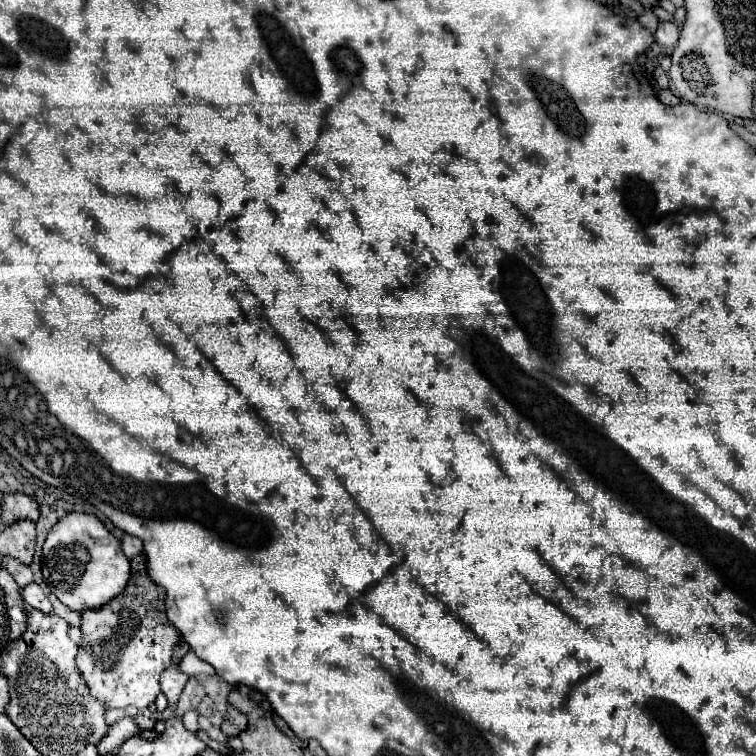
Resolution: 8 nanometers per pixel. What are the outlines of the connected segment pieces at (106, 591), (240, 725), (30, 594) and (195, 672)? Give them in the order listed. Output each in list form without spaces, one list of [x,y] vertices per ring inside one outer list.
[[[67,513],[47,535],[45,545],[43,545],[43,555],[41,555],[41,569],[43,569],[43,579],[51,593],[67,605],[75,613],[85,613],[85,609],[101,609],[101,605],[107,605],[113,597],[121,595],[129,577],[131,577],[131,565],[129,559],[121,551],[121,543],[103,527],[101,521],[95,521],[91,517],[89,523],[89,513]]]
[[[231,704],[227,706],[228,718],[222,723],[221,730],[227,737],[237,736],[243,731],[248,720],[243,713],[239,713],[235,707],[231,707]]]
[[[29,583],[25,589],[23,589],[23,601],[33,607],[33,609],[39,609],[39,611],[51,611],[51,603],[47,599],[47,595],[41,591],[41,587],[37,583]]]
[[[192,650],[179,661],[179,671],[190,677],[196,677],[200,674],[215,675],[215,670],[211,665],[199,659]]]

